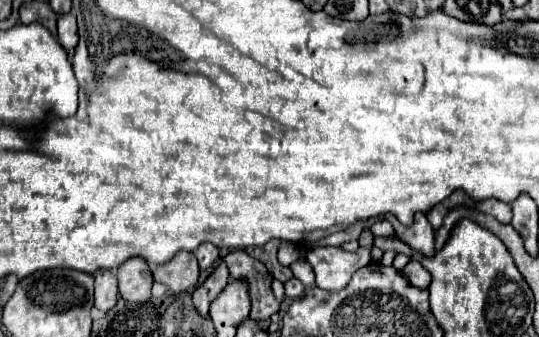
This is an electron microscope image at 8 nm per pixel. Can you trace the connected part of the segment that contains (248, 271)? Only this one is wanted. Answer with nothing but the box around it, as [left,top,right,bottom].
[224,251,280,321]

